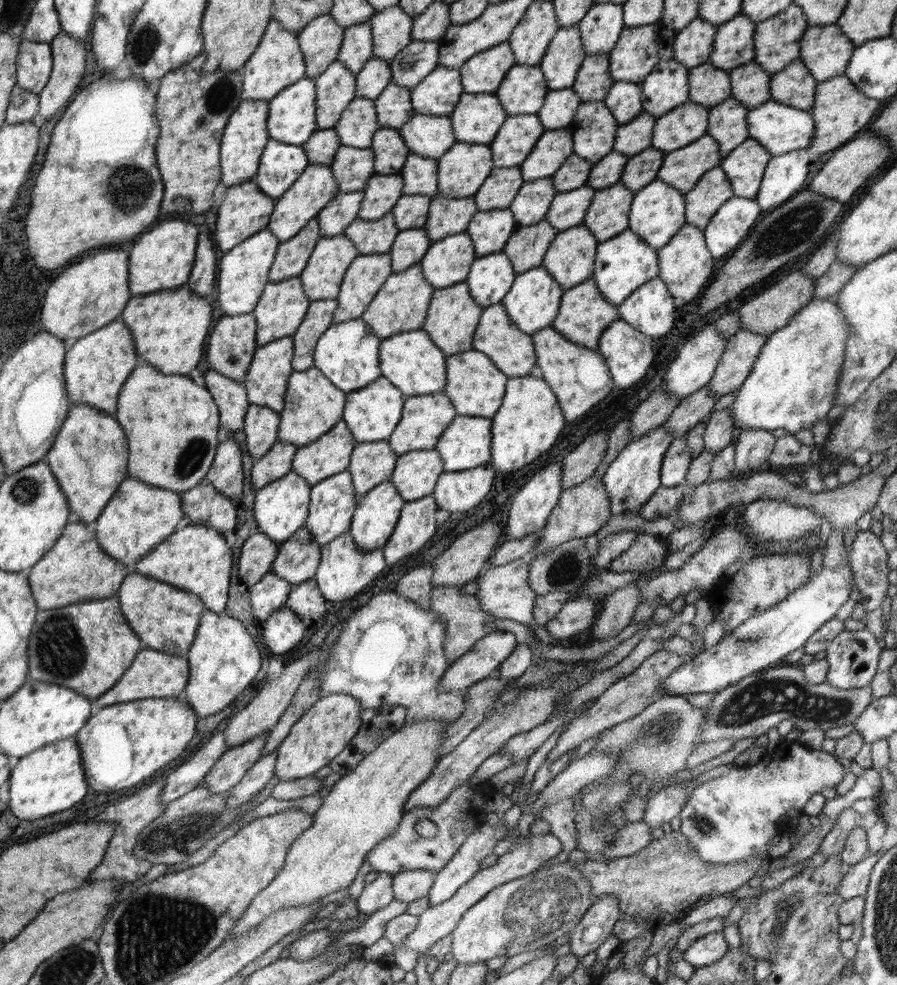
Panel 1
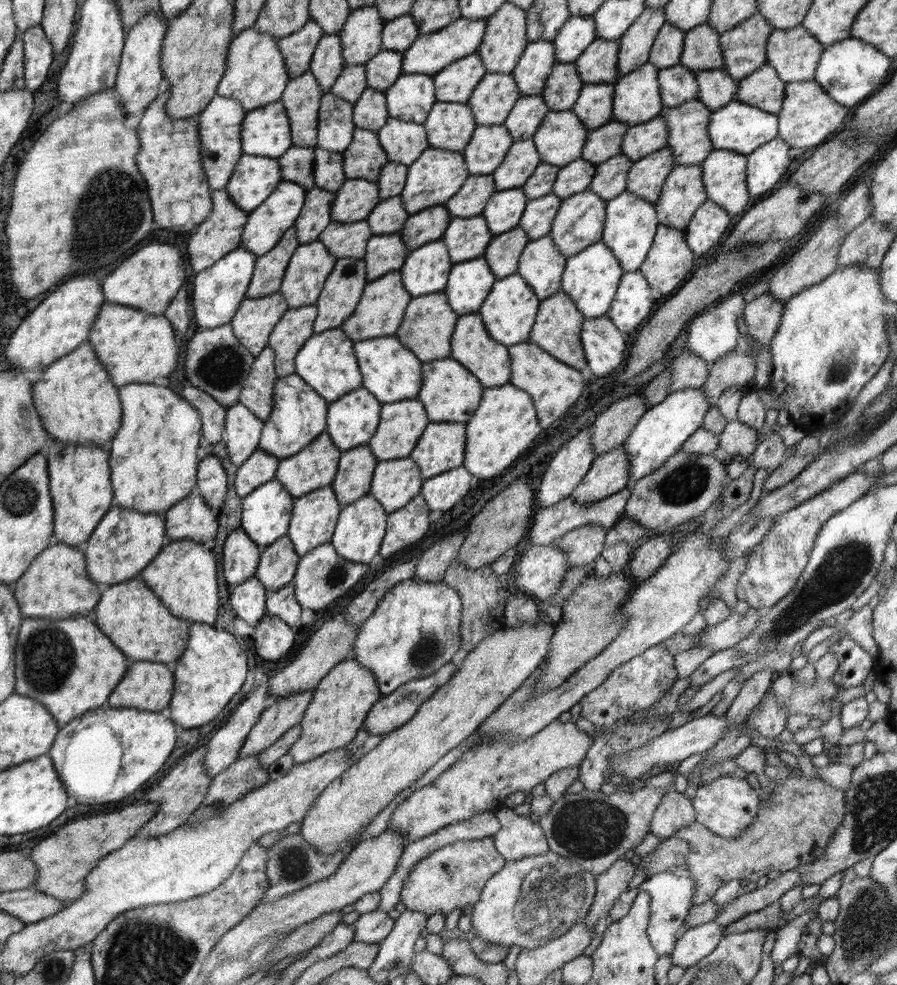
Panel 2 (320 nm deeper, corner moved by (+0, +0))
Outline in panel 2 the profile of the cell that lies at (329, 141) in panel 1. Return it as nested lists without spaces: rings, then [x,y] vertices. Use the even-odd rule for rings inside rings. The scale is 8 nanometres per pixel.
[[[292,145],[277,161],[283,180],[296,182],[306,190],[315,186],[313,147]]]

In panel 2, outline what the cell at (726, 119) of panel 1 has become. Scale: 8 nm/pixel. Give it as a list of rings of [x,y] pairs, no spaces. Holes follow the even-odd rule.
[[[697,98],[678,107],[662,108],[659,116],[665,118],[668,127],[667,147],[673,152],[675,164],[701,166],[712,152],[714,148],[707,131],[712,113]]]

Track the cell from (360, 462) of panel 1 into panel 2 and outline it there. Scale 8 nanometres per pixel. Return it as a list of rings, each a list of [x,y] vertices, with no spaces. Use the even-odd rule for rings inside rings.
[[[367,445],[356,446],[343,452],[334,480],[330,484],[342,506],[368,494],[377,462]]]

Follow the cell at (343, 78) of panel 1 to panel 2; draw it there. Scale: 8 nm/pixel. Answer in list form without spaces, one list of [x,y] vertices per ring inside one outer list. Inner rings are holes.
[[[309,70],[287,82],[281,101],[286,107],[294,146],[316,146],[318,110],[323,94],[324,90]]]

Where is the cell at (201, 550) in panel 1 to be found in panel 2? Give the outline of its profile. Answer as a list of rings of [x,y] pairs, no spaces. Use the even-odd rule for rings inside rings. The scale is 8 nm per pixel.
[[[180,539],[163,547],[139,577],[176,618],[214,625],[221,606],[218,572],[217,556],[212,550],[204,549],[202,543]]]

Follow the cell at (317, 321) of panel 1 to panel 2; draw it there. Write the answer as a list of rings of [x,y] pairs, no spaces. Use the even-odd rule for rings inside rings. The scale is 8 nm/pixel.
[[[315,305],[289,309],[272,329],[268,347],[274,351],[275,370],[279,379],[295,374],[295,356],[314,335],[314,322],[318,316]]]

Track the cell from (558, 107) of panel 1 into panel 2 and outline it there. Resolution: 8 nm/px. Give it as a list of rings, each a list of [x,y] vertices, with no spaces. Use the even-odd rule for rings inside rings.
[[[541,95],[521,96],[503,125],[514,142],[526,140],[534,136],[548,112],[550,109]]]

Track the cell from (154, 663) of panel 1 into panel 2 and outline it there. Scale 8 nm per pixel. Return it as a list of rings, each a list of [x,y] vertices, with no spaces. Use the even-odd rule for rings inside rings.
[[[131,661],[122,682],[114,687],[107,703],[110,707],[167,712],[173,688],[171,665]]]

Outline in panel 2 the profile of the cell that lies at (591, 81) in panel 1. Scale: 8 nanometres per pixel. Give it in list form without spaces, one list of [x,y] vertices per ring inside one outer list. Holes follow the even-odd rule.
[[[556,63],[540,95],[550,111],[570,111],[578,102],[582,86],[575,63]]]

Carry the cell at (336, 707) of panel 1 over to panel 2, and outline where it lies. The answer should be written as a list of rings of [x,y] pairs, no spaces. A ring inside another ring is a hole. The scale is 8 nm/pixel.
[[[356,659],[339,662],[315,688],[312,700],[306,707],[303,719],[299,722],[302,727],[300,738],[291,746],[288,753],[295,763],[305,763],[314,760],[321,754],[328,753],[334,749],[341,749],[350,744],[357,735],[358,729],[363,726],[366,715],[375,702],[381,697],[376,677],[364,668]]]

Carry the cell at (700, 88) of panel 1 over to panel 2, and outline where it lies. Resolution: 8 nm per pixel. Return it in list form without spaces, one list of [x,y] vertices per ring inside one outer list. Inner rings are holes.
[[[678,63],[658,73],[660,96],[666,107],[674,108],[696,99],[698,83],[695,72]]]

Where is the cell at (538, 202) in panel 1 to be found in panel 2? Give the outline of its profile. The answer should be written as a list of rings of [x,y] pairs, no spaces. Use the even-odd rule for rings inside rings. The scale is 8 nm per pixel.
[[[522,187],[496,191],[481,212],[493,236],[518,227],[528,201]]]

